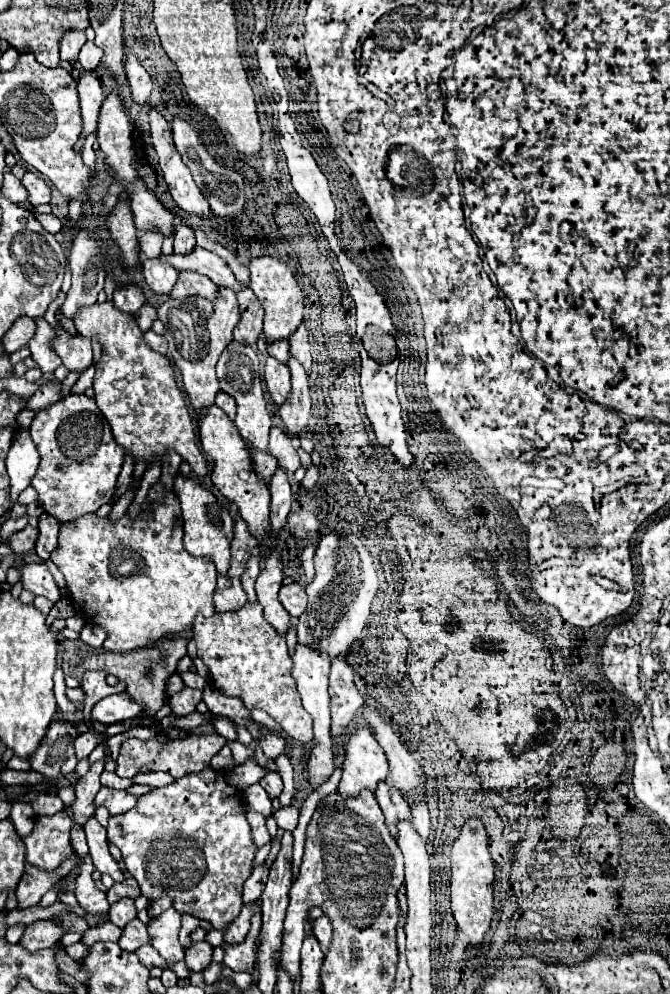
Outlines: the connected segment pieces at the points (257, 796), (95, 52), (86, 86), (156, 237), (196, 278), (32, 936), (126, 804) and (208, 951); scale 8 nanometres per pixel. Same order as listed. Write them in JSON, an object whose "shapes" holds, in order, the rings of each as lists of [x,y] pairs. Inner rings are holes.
{"shapes":[[[[254,783],[246,789],[246,801],[254,811],[258,811],[266,817],[272,815],[272,799],[268,797],[268,793],[258,783]]],[[[86,41],[84,47],[80,49],[80,57],[78,57],[78,63],[86,69],[86,71],[94,71],[98,67],[102,59],[102,49],[98,45],[94,45],[92,41]]],[[[82,73],[78,77],[78,97],[80,97],[80,113],[82,113],[82,133],[80,133],[78,143],[74,145],[74,151],[82,155],[84,139],[90,133],[94,133],[98,127],[98,113],[104,101],[100,81],[94,73]]],[[[144,229],[140,233],[140,249],[148,259],[158,257],[162,247],[162,233],[158,229]]],[[[182,271],[170,297],[186,297],[186,295],[196,295],[214,303],[214,299],[218,297],[218,287],[206,275]]],[[[36,921],[36,923],[24,927],[20,945],[22,945],[26,951],[36,953],[36,951],[40,951],[40,949],[48,949],[48,947],[52,947],[54,943],[58,943],[64,933],[66,933],[66,931],[62,931],[60,925],[56,925],[56,923],[52,923],[52,921]]],[[[100,787],[96,799],[94,799],[94,807],[106,807],[110,811],[110,815],[118,815],[128,811],[130,807],[134,807],[136,797],[128,795],[126,791],[118,791],[112,787]]],[[[198,941],[192,943],[190,949],[186,949],[186,965],[192,971],[202,971],[210,965],[212,961],[212,945],[208,941]]]]}

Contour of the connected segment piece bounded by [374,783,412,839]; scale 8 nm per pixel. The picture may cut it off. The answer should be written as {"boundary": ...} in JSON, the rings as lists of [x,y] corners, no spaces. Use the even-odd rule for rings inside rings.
{"boundary":[[[380,783],[378,789],[374,791],[374,795],[376,795],[378,803],[380,803],[380,809],[386,815],[386,825],[388,825],[392,837],[396,839],[398,837],[398,833],[396,833],[398,823],[400,821],[410,821],[412,819],[412,811],[406,805],[406,801],[402,799],[402,795],[398,791],[394,791],[392,787],[388,787],[386,783]]]}

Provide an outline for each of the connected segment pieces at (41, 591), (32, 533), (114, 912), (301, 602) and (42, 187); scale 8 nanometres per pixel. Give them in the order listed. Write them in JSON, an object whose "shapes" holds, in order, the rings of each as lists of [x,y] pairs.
{"shapes":[[[[30,563],[30,565],[24,565],[20,569],[20,575],[22,575],[20,577],[22,587],[26,591],[32,591],[34,595],[44,595],[46,599],[50,599],[54,603],[60,599],[58,585],[52,579],[46,563]]],[[[26,525],[22,531],[14,533],[14,535],[8,539],[8,545],[12,547],[12,551],[14,551],[16,555],[24,555],[24,553],[28,553],[28,551],[34,549],[34,543],[36,543],[36,539],[38,539],[38,533],[40,533],[40,531],[38,531],[36,527]]],[[[120,899],[110,907],[110,921],[118,927],[124,927],[134,917],[136,917],[136,909],[134,909],[132,899]]],[[[288,583],[280,587],[280,601],[284,605],[284,609],[292,615],[292,617],[300,617],[302,611],[306,609],[308,603],[308,595],[304,591],[302,585],[298,583]]],[[[26,171],[26,175],[22,177],[22,185],[28,189],[30,193],[30,203],[36,207],[36,205],[42,205],[42,203],[50,203],[50,187],[48,183],[38,177],[36,173],[32,171]]]]}

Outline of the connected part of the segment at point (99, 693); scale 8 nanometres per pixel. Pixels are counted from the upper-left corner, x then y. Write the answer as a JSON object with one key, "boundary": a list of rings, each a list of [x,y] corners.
{"boundary":[[[86,671],[84,677],[82,677],[82,689],[84,689],[86,695],[88,695],[86,701],[84,701],[82,713],[85,716],[89,730],[92,731],[94,730],[90,715],[92,705],[94,705],[96,701],[104,699],[106,695],[110,695],[110,691],[122,691],[122,683],[118,683],[118,685],[112,687],[112,685],[106,683],[106,673],[104,673],[104,671]]]}

